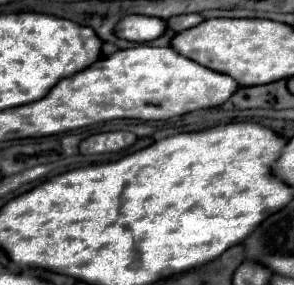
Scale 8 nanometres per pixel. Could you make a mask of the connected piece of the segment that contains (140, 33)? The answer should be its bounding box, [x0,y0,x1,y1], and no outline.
[115,16,167,42]

